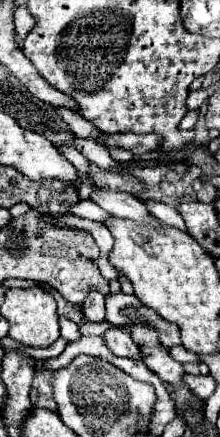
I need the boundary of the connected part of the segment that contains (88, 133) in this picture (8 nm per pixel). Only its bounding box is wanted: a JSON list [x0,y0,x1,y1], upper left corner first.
[57,108,107,140]

